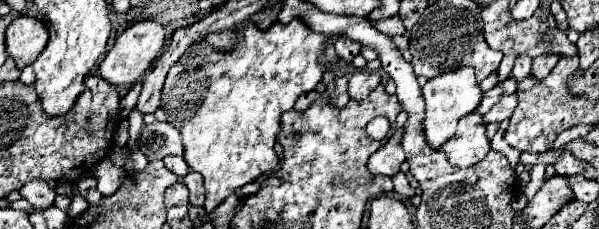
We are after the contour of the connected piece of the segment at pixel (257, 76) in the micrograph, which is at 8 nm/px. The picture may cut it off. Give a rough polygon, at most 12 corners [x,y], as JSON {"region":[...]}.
{"region":[[241,23],[161,89],[211,213],[277,167],[339,37]]}

